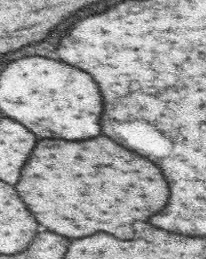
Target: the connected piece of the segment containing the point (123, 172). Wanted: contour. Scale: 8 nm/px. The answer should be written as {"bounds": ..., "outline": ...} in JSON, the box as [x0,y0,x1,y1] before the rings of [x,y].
{"bounds":[16,137,168,239],"outline":[[[104,137],[86,141],[40,141],[22,169],[16,191],[30,207],[40,225],[70,239],[92,235],[96,231],[112,233],[118,239],[132,239],[128,227],[134,221],[148,221],[148,215],[156,215],[156,211],[164,207],[164,199],[168,199],[168,187],[164,187],[160,171],[156,171],[156,167],[152,167],[148,159],[140,159],[140,155],[132,155],[132,151]]]}

